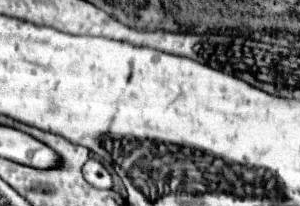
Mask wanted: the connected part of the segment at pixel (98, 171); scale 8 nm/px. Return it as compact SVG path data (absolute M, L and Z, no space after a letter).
M90 158L90 160L84 164L82 173L84 178L86 178L86 182L92 184L92 186L96 186L96 188L108 190L108 188L112 188L113 186L112 178L110 178L108 170L106 170L98 160L92 160L92 158Z

